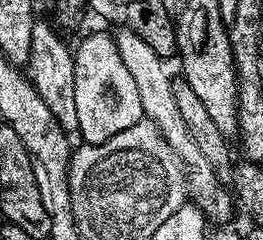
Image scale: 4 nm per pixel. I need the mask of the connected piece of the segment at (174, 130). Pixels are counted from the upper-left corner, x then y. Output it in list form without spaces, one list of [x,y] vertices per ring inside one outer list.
[[[121,28],[116,31],[115,37],[119,56],[123,56],[123,64],[126,65],[127,72],[131,72],[131,76],[135,80],[135,88],[139,88],[139,104],[143,104],[144,117],[153,122],[155,128],[159,128],[163,140],[167,140],[167,144],[171,144],[175,156],[181,161],[185,172],[187,194],[192,205],[198,206],[210,219],[227,217],[232,212],[233,206],[235,210],[234,195],[217,178],[215,168],[207,162],[202,151],[198,149],[190,129],[187,128],[186,121],[182,119],[175,102],[174,81],[165,71],[166,59],[160,58],[155,52],[155,48],[151,48],[151,44],[147,44],[147,40],[143,40],[143,36],[139,36],[135,32]]]

